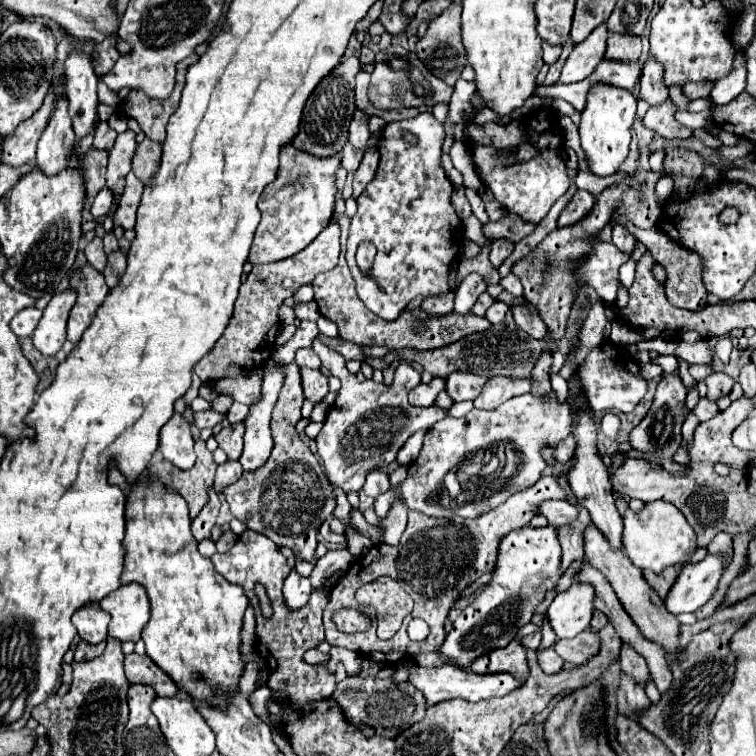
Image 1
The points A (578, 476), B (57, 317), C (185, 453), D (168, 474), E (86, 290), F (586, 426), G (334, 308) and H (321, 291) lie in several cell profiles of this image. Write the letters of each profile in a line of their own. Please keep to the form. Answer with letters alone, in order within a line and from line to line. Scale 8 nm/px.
A F
B
C
D
E
G H

